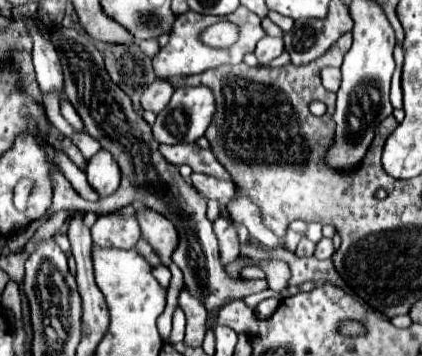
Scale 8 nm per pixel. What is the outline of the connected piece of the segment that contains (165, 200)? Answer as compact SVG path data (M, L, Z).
M51 28L51 42L59 54L63 76L65 76L65 92L69 96L69 102L81 116L85 130L89 136L93 136L103 150L111 152L115 162L121 168L121 186L113 196L101 198L99 202L87 202L83 200L69 180L63 176L63 172L57 168L55 162L55 148L43 140L36 130L36 122L28 116L28 133L35 136L35 140L43 146L47 154L47 162L53 168L53 204L51 208L57 210L85 210L85 212L117 212L133 202L141 202L147 208L163 214L173 222L179 234L179 244L173 252L173 262L181 268L185 276L185 288L199 298L205 308L217 310L225 298L243 298L247 294L255 294L267 288L265 280L233 280L227 276L225 268L219 262L217 252L217 238L213 234L211 222L205 216L205 204L207 200L201 198L201 194L179 174L179 168L169 164L157 150L157 142L151 136L149 124L133 110L129 96L109 80L109 74L103 66L103 56L95 48L93 40L87 34L77 32L75 28Z

